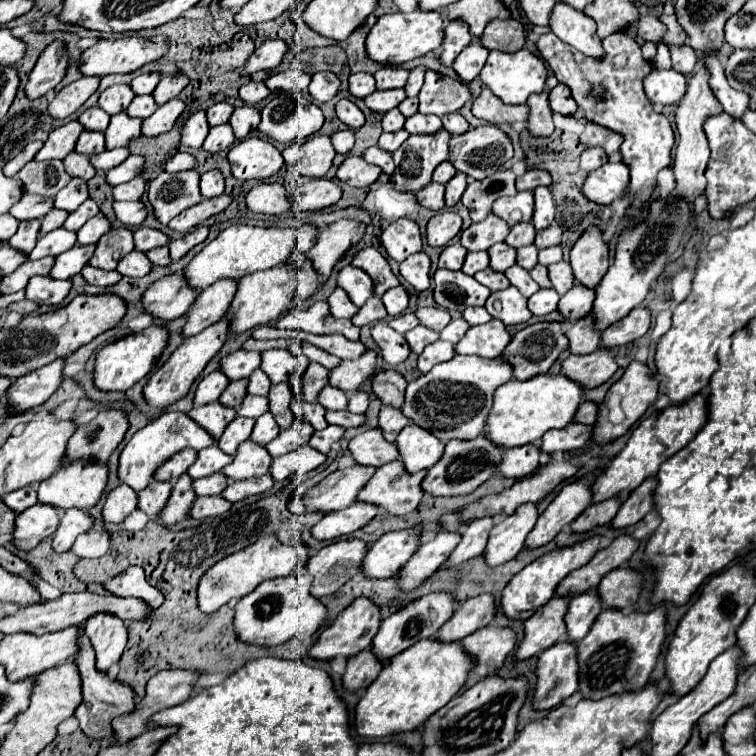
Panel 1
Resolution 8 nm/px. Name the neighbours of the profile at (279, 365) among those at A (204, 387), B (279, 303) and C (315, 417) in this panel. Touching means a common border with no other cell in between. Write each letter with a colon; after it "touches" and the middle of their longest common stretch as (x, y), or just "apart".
A: apart
B: apart
C: apart

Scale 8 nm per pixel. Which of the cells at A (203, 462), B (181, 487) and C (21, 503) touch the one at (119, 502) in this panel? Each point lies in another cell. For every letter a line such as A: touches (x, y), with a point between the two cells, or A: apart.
A: apart
B: apart
C: apart

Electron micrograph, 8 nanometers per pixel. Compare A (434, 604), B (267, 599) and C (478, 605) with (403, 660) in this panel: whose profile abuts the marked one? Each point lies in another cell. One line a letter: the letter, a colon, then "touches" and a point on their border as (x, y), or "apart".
A: touches (408, 648)
B: apart
C: touches (444, 642)

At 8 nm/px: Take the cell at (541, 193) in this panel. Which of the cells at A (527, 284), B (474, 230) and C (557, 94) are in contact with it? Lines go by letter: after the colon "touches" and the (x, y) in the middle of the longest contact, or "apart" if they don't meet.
A: apart
B: apart
C: apart

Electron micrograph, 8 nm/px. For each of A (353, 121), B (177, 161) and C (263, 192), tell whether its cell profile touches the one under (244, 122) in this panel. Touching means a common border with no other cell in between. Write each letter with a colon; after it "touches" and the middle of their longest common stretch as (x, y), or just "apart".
A: apart
B: apart
C: apart

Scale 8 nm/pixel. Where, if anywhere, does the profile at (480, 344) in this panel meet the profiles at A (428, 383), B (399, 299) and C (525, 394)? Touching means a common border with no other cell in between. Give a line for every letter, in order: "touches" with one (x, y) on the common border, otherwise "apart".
A: touches (477, 356)
B: apart
C: apart

